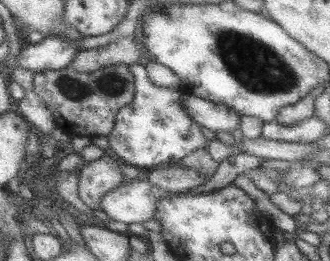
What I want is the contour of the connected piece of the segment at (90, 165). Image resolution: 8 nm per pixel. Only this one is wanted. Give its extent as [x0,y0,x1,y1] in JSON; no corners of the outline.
[78,152,123,209]

